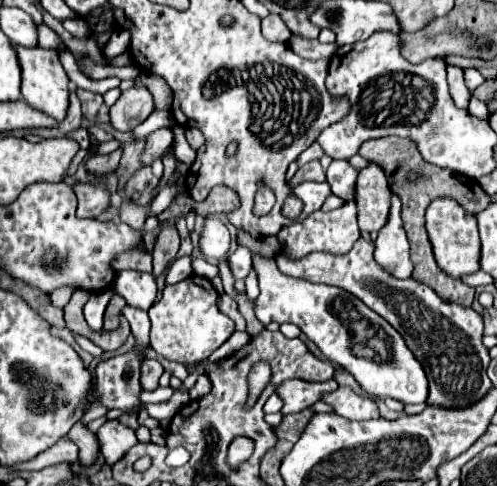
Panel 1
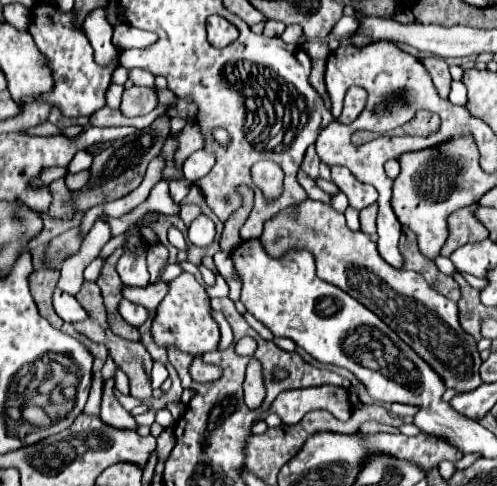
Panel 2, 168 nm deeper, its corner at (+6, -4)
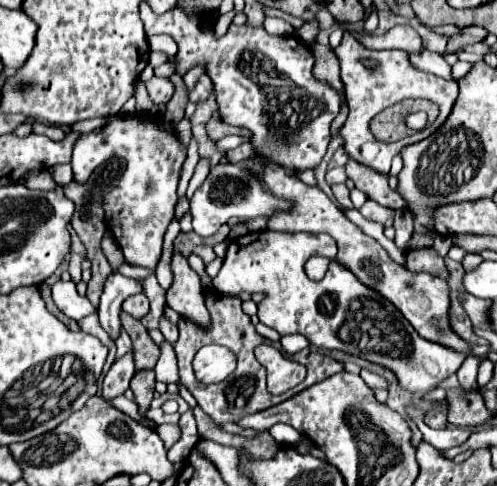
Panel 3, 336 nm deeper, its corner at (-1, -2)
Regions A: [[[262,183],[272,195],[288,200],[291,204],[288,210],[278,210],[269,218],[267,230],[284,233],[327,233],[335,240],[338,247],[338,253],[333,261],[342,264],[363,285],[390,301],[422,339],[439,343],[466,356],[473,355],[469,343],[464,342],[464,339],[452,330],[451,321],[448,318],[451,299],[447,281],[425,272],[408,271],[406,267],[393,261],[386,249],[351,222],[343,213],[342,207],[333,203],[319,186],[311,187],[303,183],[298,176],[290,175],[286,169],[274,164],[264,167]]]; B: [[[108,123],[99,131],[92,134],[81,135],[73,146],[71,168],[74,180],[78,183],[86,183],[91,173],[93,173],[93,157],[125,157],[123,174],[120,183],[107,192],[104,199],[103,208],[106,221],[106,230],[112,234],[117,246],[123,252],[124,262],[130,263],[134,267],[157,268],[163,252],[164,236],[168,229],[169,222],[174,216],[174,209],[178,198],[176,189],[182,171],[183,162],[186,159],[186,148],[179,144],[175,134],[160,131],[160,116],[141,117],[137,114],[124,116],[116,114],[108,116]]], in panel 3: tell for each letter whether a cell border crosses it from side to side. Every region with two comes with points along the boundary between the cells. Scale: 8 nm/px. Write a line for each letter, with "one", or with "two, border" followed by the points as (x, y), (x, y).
A: one
B: one

